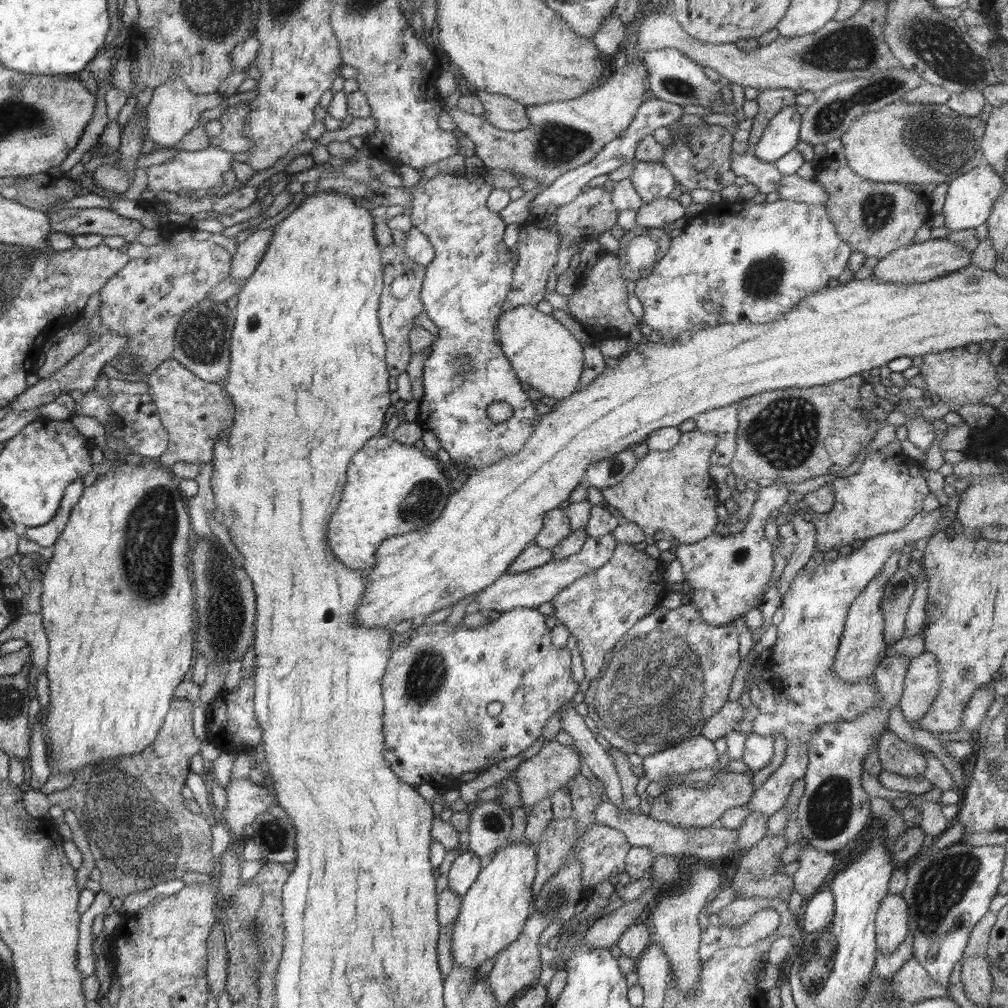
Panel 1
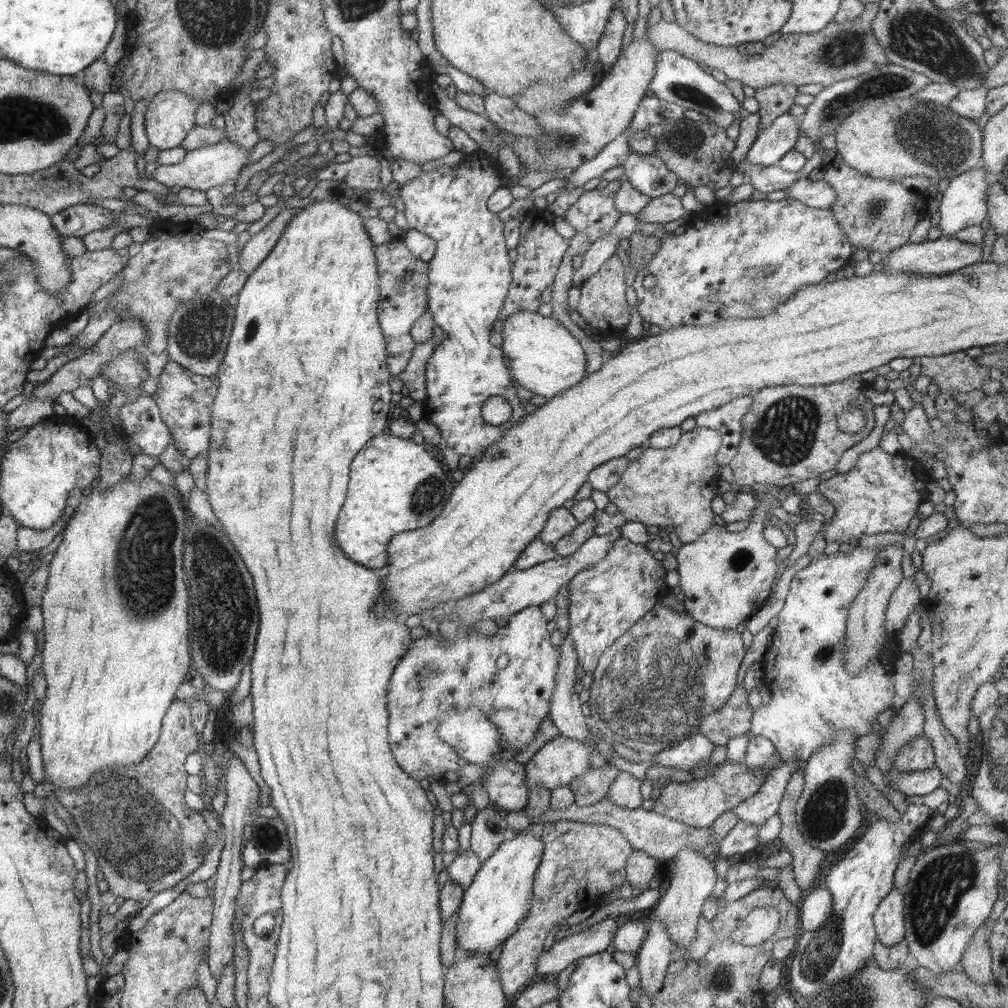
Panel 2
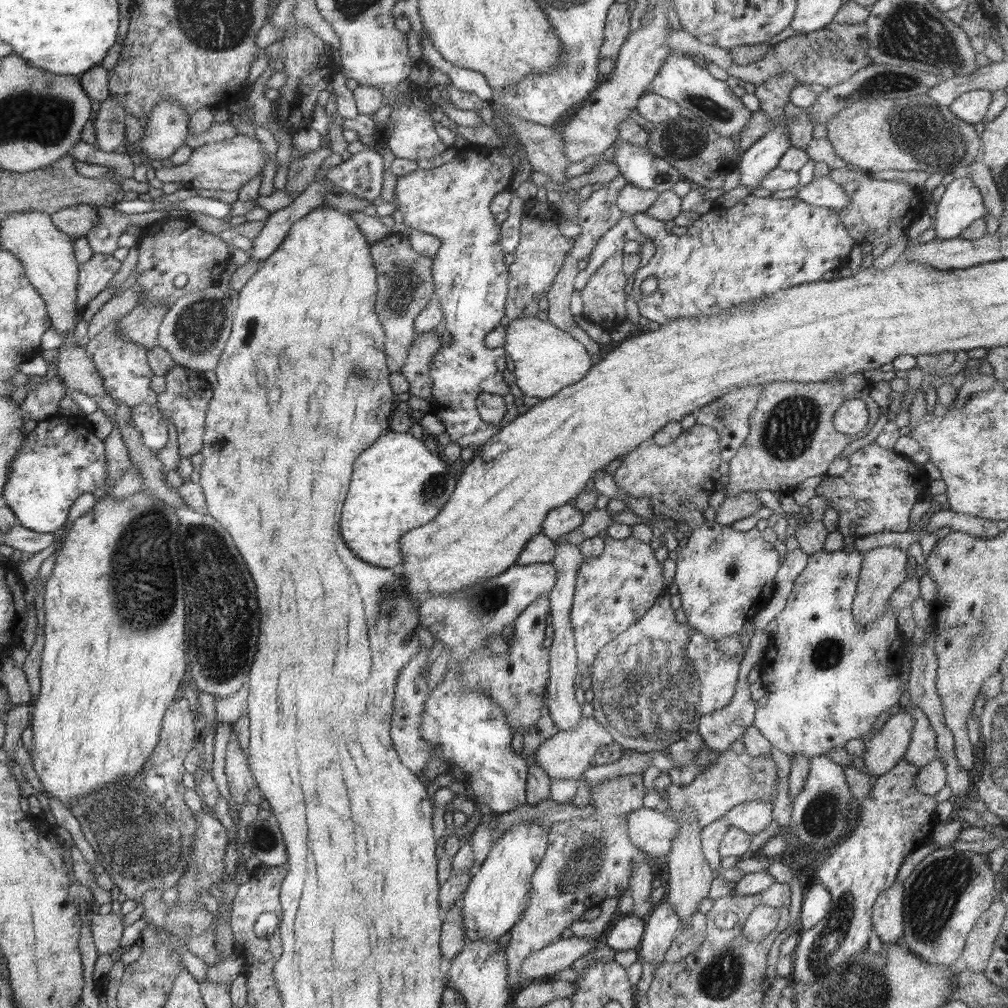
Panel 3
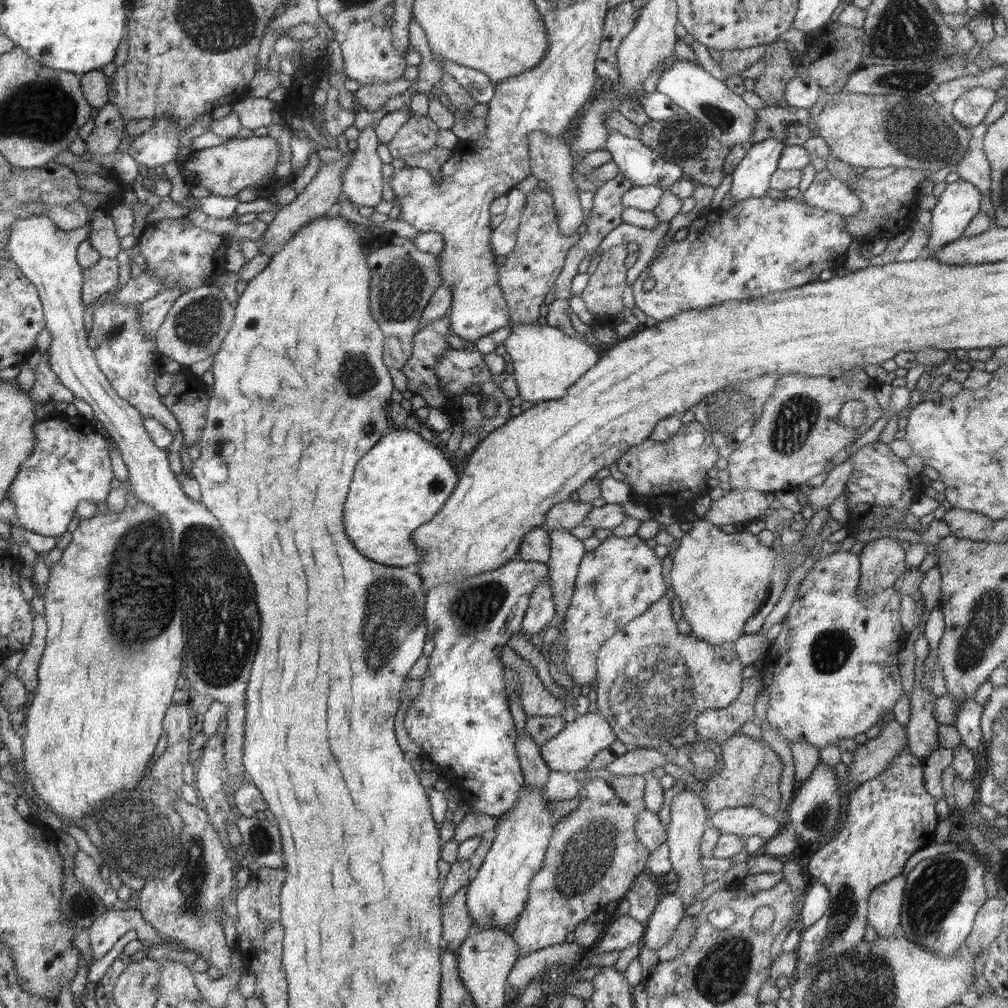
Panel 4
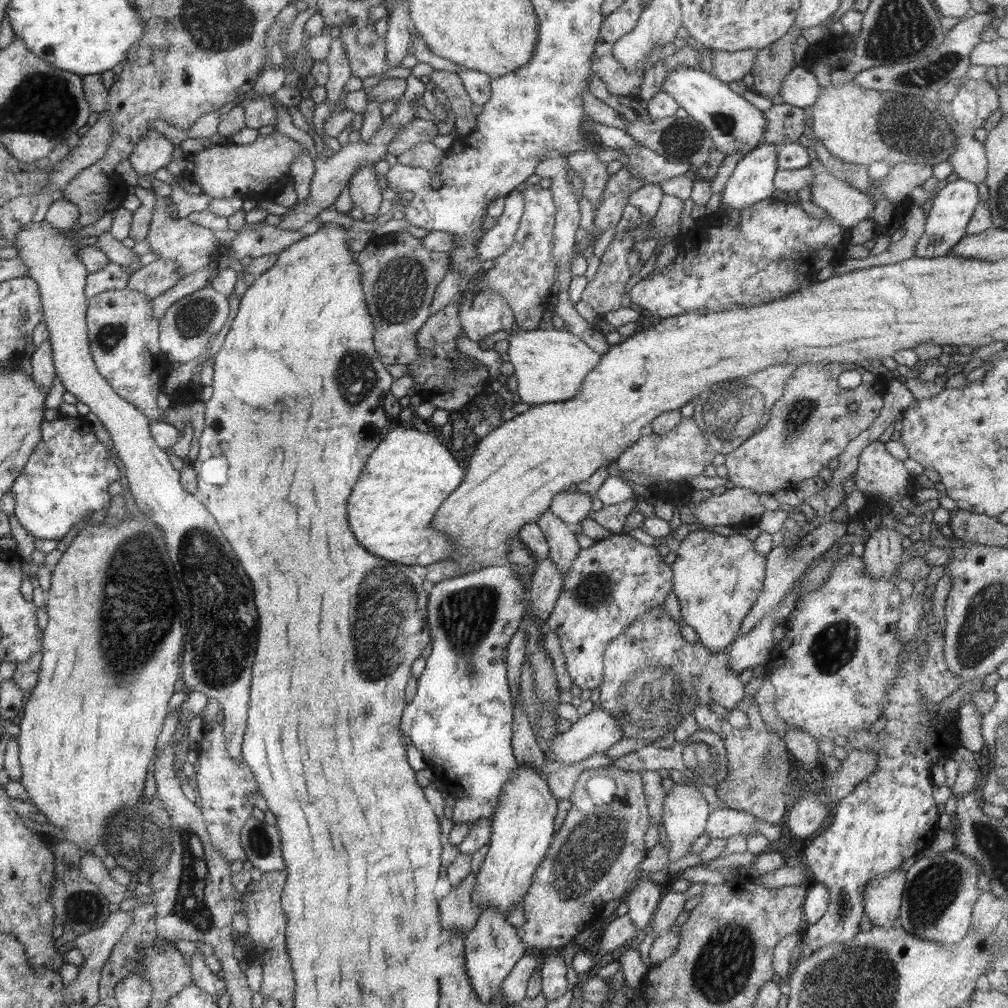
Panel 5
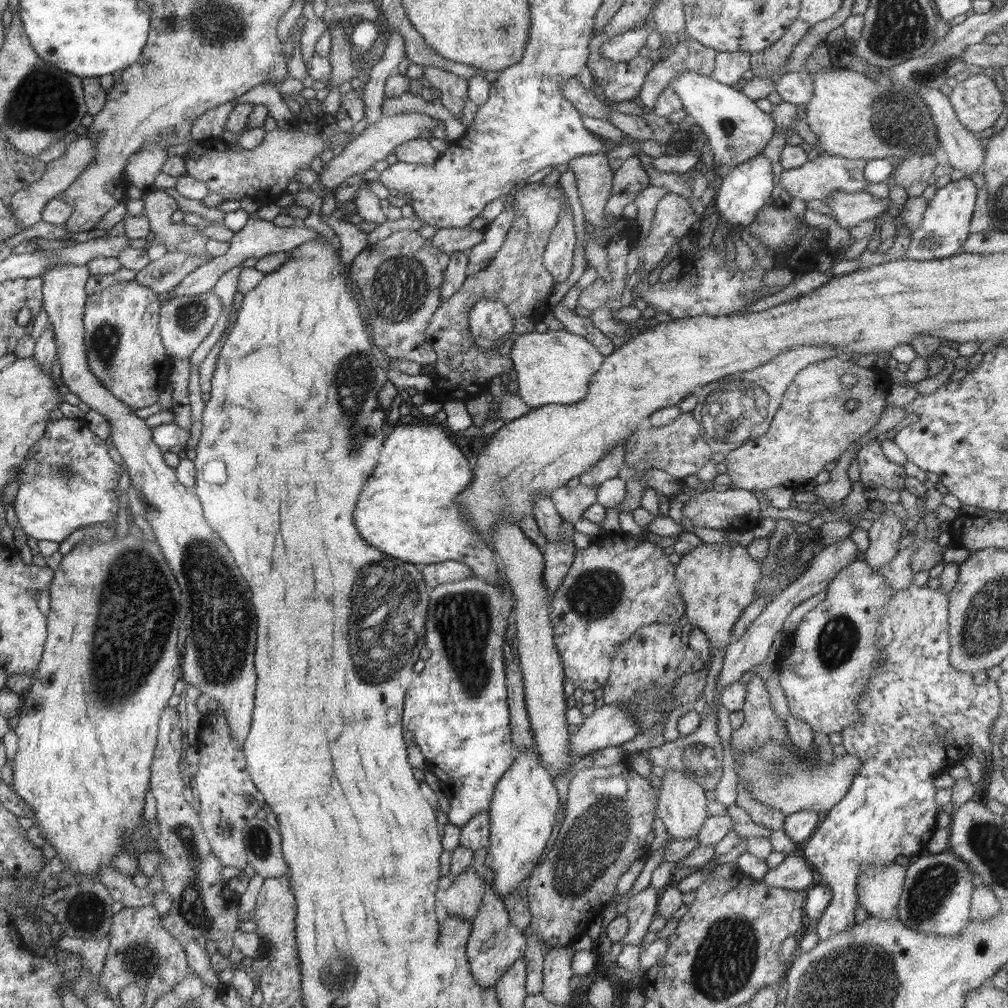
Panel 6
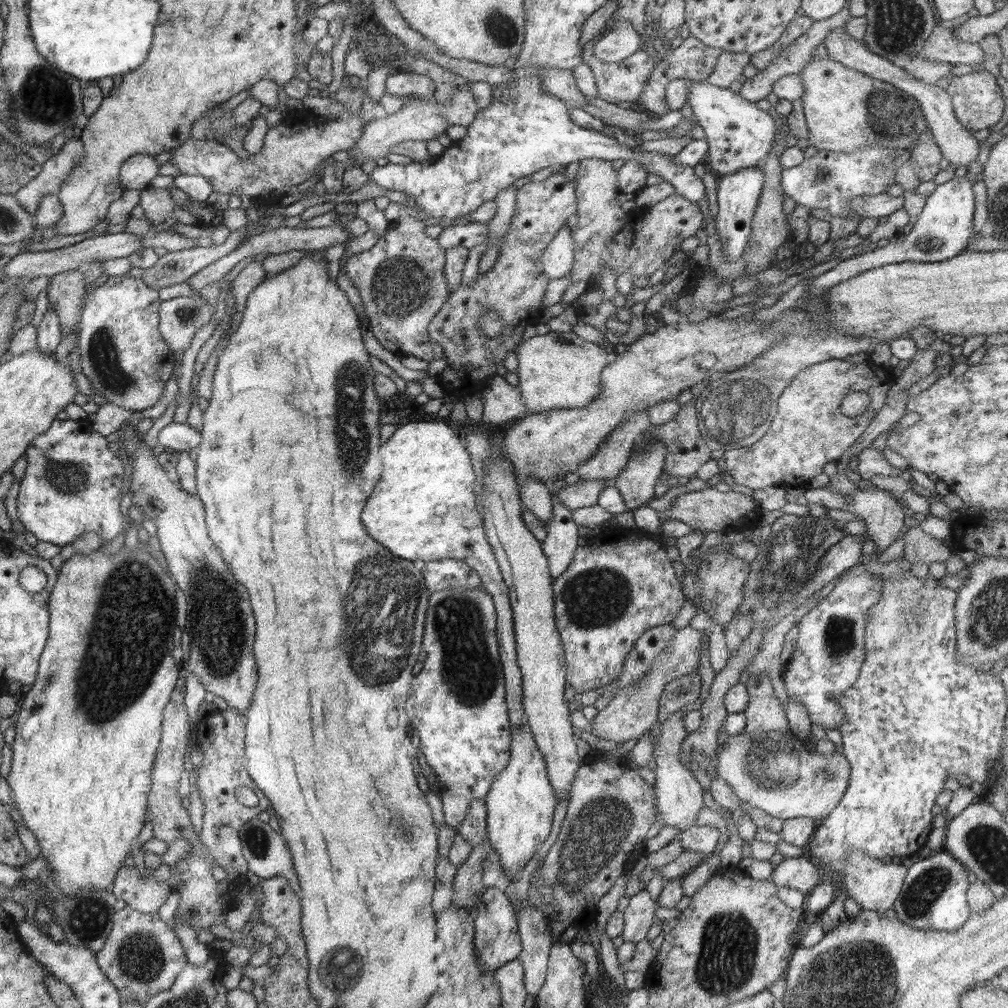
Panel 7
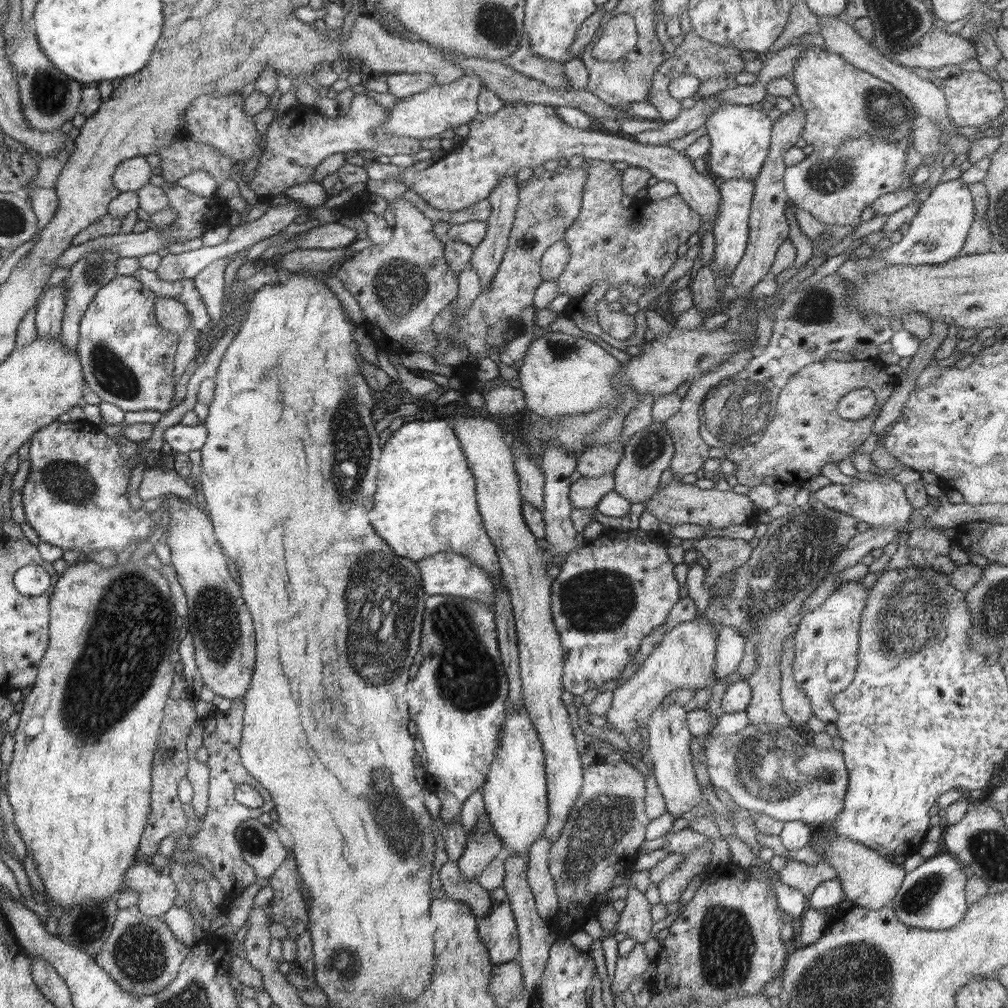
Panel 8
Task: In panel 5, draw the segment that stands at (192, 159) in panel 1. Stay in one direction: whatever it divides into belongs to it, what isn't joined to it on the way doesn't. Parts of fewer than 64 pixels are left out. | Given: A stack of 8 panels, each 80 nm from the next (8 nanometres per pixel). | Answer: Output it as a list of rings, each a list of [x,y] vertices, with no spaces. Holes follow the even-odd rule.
[[[275,130],[270,135],[258,135],[254,142],[239,145],[234,142],[225,142],[221,145],[206,147],[195,154],[194,162],[191,163],[189,171],[186,173],[192,177],[196,183],[201,186],[204,194],[208,194],[212,198],[232,198],[236,194],[244,196],[244,194],[252,194],[252,192],[264,192],[268,190],[274,182],[280,180],[280,176],[288,174],[288,168],[292,164],[294,158],[304,150],[303,154],[307,154],[304,143],[298,142],[296,139],[290,138],[288,135],[282,134]]]

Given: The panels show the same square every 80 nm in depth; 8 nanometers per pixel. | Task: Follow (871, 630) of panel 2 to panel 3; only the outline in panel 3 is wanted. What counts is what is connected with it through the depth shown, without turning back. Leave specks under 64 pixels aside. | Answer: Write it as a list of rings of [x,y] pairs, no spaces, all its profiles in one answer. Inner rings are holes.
[[[876,546],[862,553],[859,581],[851,610],[859,630],[865,630],[869,624],[881,618],[891,594],[907,579],[906,566],[909,560],[906,550],[888,546]]]

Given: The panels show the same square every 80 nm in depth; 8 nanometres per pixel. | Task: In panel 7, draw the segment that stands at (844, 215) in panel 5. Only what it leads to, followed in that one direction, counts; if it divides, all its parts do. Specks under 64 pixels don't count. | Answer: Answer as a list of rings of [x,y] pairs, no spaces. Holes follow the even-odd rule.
[[[880,193],[874,196],[853,198],[849,202],[851,218],[880,218],[888,217],[893,212],[903,208],[904,197],[894,197],[890,193]]]

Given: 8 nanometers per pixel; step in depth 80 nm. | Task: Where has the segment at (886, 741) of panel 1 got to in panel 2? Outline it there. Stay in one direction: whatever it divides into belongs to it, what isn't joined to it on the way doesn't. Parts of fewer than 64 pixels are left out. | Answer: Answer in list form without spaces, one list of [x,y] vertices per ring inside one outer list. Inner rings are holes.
[[[924,733],[904,744],[893,756],[893,768],[903,773],[924,771],[934,766],[933,746]]]

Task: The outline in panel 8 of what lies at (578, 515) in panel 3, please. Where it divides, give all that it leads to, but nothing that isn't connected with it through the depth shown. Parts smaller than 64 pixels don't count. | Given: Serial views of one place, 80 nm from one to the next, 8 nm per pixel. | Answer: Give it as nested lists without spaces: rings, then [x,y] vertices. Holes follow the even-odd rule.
[[[614,473],[596,478],[581,477],[570,486],[570,503],[573,508],[595,508],[608,492],[615,488]]]

